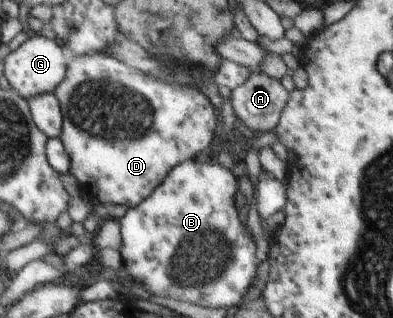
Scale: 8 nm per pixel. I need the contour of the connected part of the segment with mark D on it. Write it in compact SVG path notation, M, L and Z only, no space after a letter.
M94 54L73 58L67 68L66 79L54 90L62 112L61 142L70 158L69 174L78 180L83 195L96 203L134 207L170 175L174 166L190 161L200 150L209 150L216 116L208 98L191 86L168 84L152 77L148 72L128 67L115 57Z

